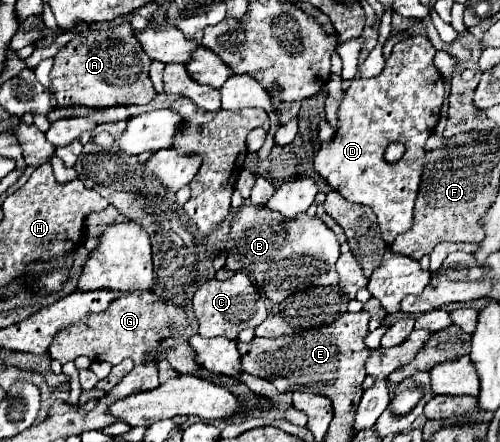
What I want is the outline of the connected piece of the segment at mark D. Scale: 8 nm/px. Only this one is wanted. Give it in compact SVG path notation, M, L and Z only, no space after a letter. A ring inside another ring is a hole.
M412 36L394 44L378 76L370 80L352 78L338 106L336 132L314 156L316 172L336 192L350 202L366 204L374 210L386 242L412 228L412 212L428 154L424 144L438 124L444 100L444 80L434 68L434 52L436 48L428 38ZM392 142L406 146L404 156L394 164L384 160L384 150Z

